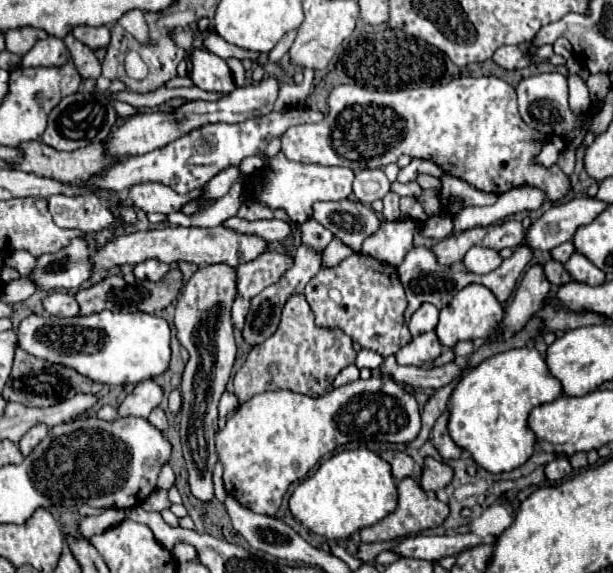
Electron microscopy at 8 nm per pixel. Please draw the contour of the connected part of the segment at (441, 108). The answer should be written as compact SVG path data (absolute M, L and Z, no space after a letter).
M460 76L445 86L439 84L397 92L371 92L351 84L337 86L329 96L329 114L325 120L319 124L299 124L289 128L281 138L281 144L287 160L301 164L347 166L351 170L361 170L365 166L383 168L389 162L397 162L399 154L407 154L411 158L431 160L439 164L443 172L457 176L483 192L503 194L515 186L529 184L545 190L549 202L557 202L569 192L569 178L559 166L539 168L539 164L531 164L531 156L535 156L535 144L531 144L531 136L541 134L521 120L513 86L495 76Z

